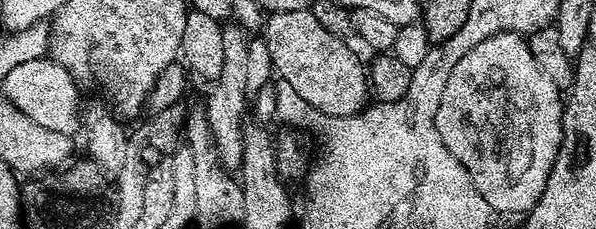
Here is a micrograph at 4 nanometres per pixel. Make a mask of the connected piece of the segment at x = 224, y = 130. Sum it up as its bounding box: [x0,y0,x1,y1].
[204,22,250,170]

